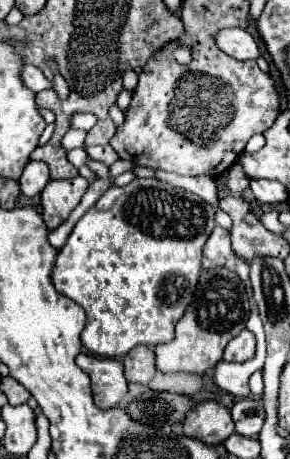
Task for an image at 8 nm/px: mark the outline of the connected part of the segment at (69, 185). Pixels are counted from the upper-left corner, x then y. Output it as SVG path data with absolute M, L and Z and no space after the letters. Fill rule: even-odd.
M80 175L64 181L50 181L40 195L42 217L46 227L56 229L60 223L64 223L70 211L80 203L86 189L88 189L88 179Z

